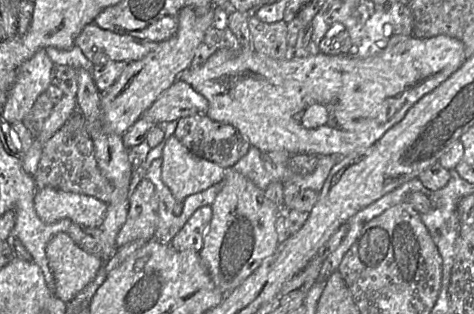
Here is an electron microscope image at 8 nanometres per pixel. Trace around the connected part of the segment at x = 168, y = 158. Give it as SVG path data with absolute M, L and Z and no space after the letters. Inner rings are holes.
M174 135L166 142L162 152L162 180L178 201L174 214L179 216L183 201L221 183L228 169L191 153Z

